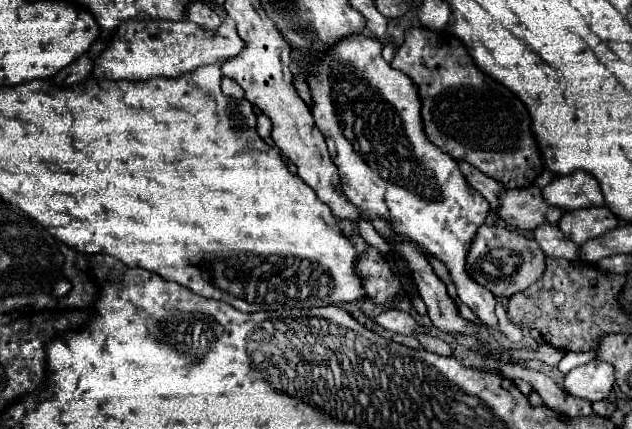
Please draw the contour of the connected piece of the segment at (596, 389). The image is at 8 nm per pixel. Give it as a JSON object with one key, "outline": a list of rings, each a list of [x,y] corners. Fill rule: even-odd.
{"outline":[[[591,360],[585,366],[573,368],[569,374],[565,374],[563,388],[575,396],[583,398],[587,402],[605,400],[615,384],[613,366],[601,360]]]}

